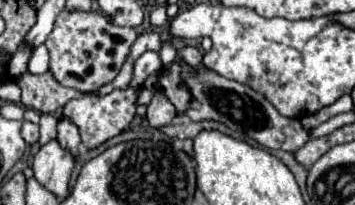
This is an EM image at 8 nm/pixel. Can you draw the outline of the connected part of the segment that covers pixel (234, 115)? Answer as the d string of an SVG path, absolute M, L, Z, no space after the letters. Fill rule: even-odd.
M170 39L162 43L160 59L162 59L162 71L170 71L170 67L174 63L178 63L182 67L180 81L192 95L192 105L188 107L186 115L192 121L204 121L204 119L220 121L226 127L230 127L232 131L236 131L248 139L254 139L256 143L260 143L266 149L282 149L282 151L292 151L292 153L298 151L300 147L304 147L304 143L310 139L310 129L306 129L300 123L300 119L290 119L290 117L280 115L264 95L256 93L248 85L224 79L218 73L208 71L206 67L198 67L198 69L188 67L186 61L182 61L182 57L178 55L178 49L174 47L174 43Z

